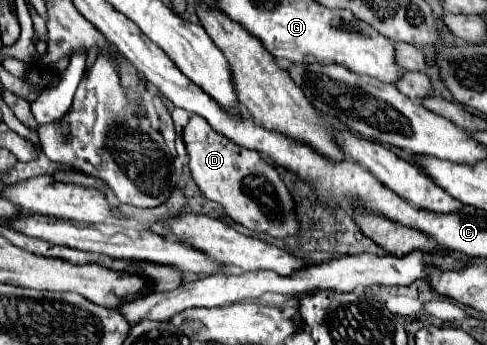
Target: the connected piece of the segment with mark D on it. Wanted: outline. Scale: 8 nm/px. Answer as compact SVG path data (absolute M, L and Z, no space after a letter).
M192 117L186 125L184 143L190 155L190 175L194 183L206 199L220 203L232 221L276 239L298 235L300 219L296 215L296 203L290 199L290 191L278 171L264 161L260 153L236 145L228 137L216 133L208 121L198 117Z

